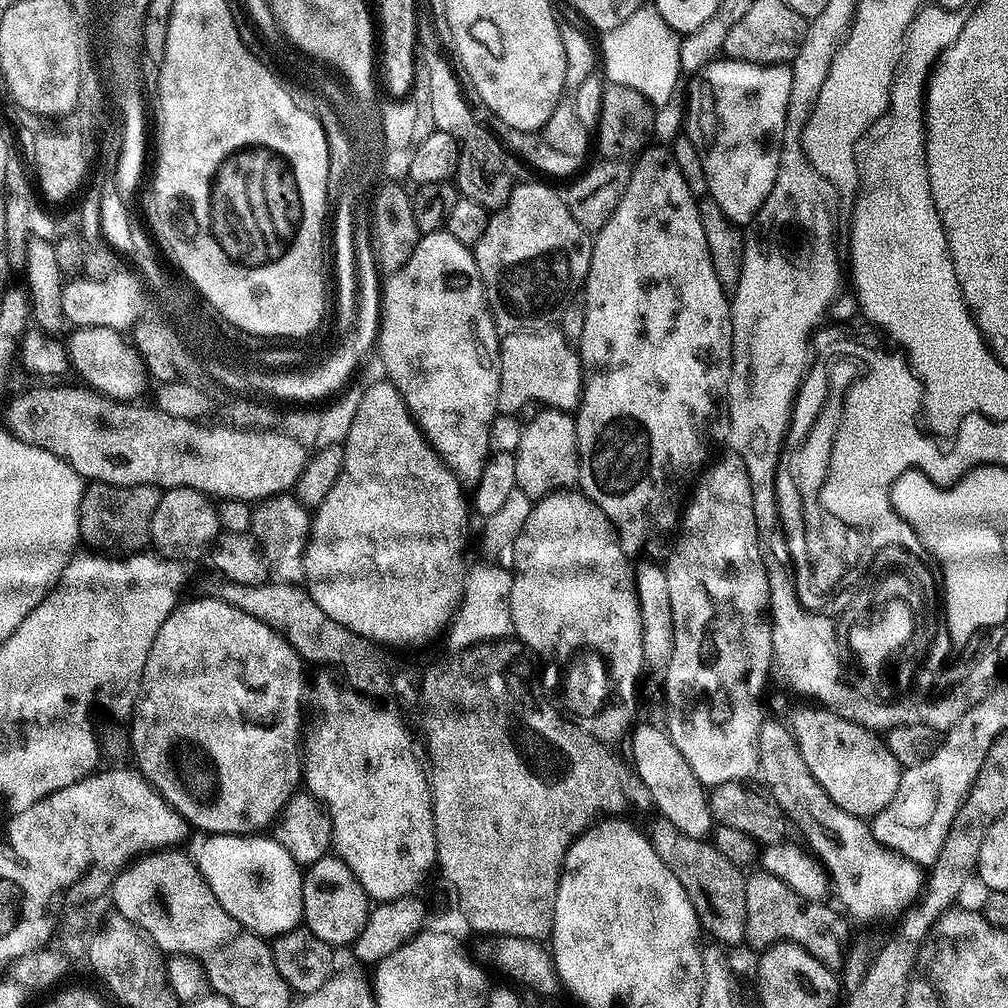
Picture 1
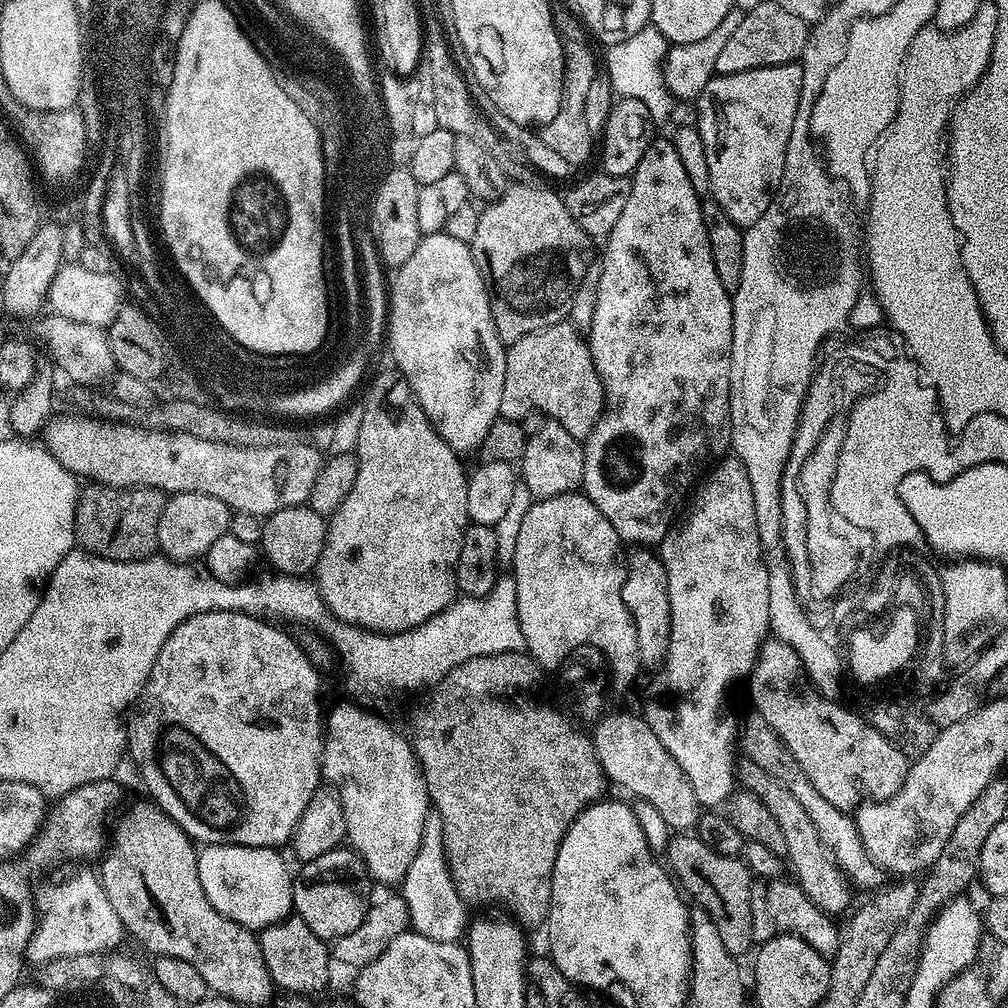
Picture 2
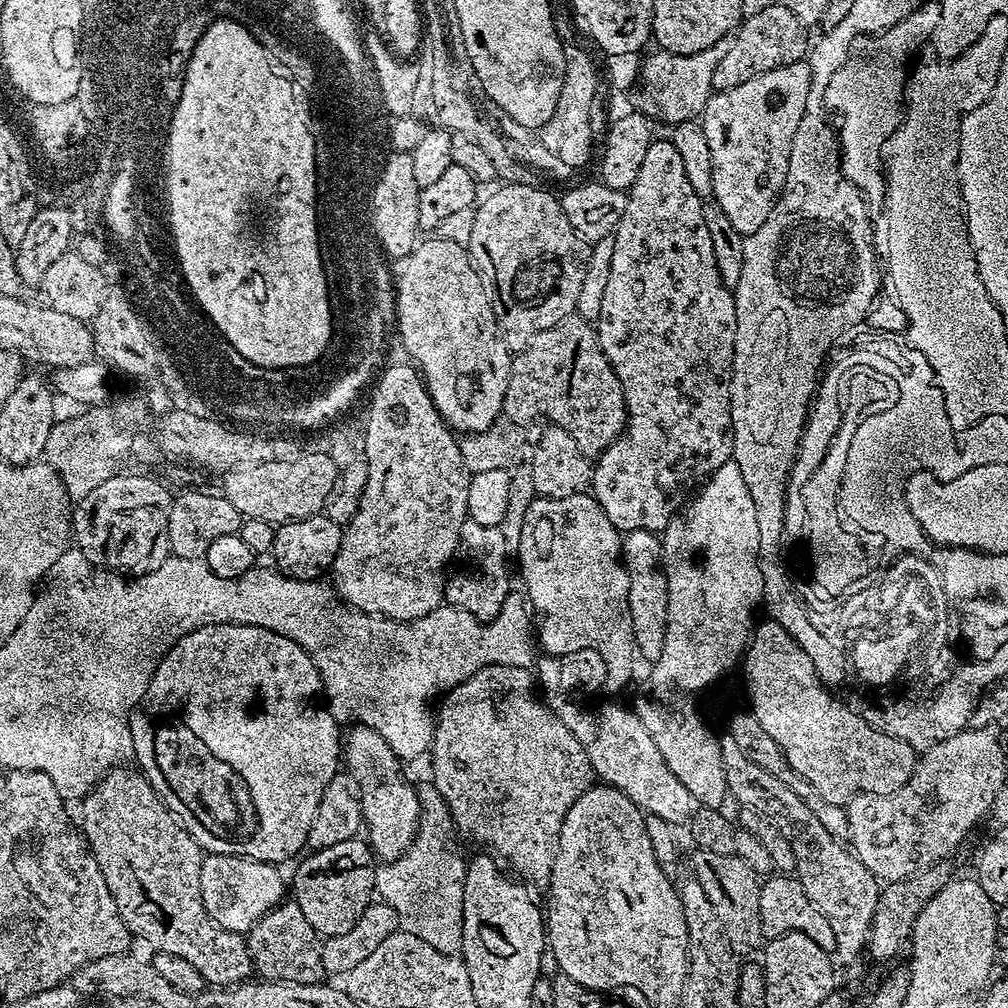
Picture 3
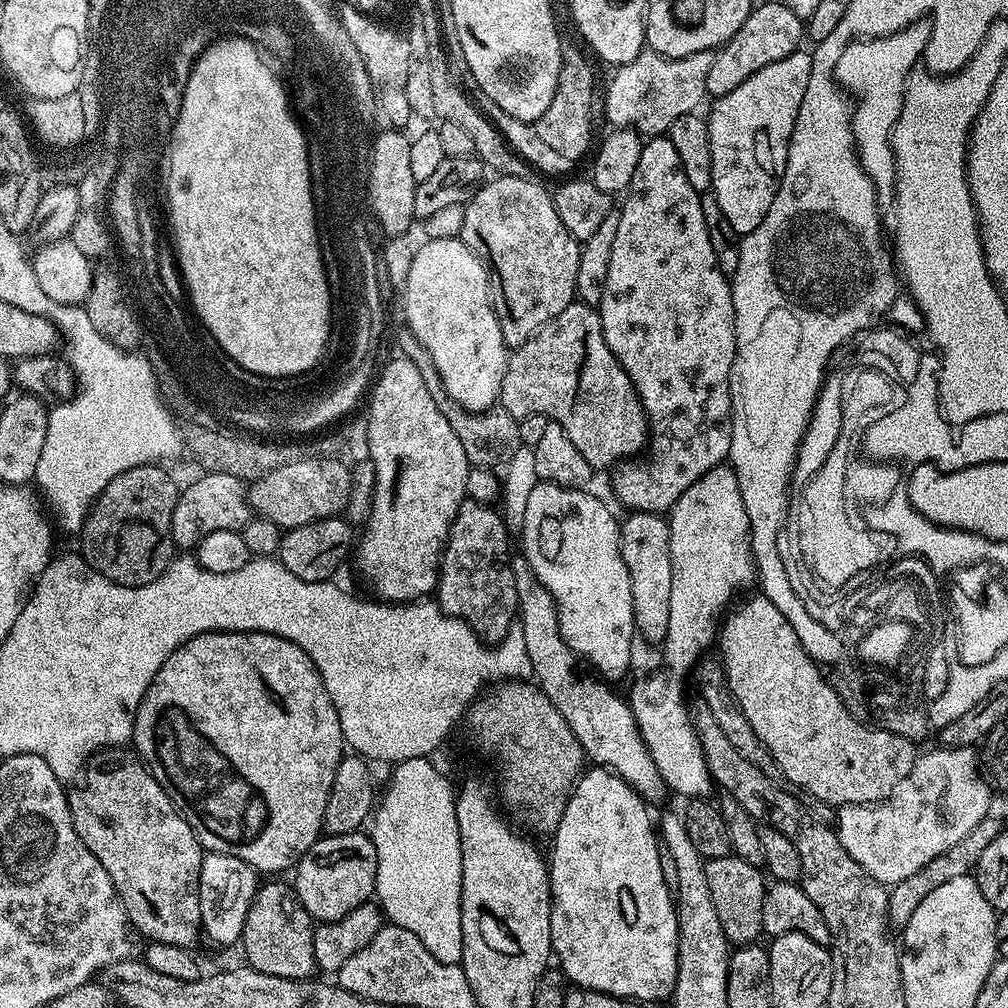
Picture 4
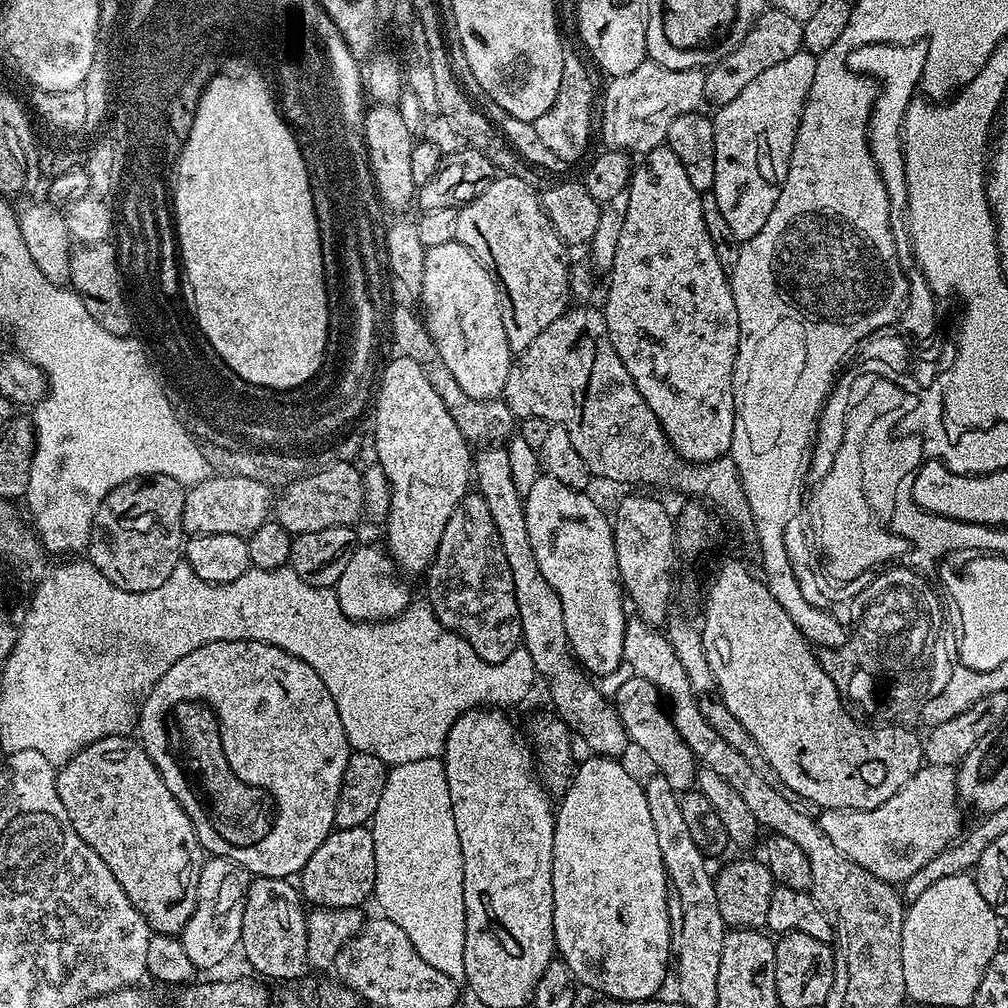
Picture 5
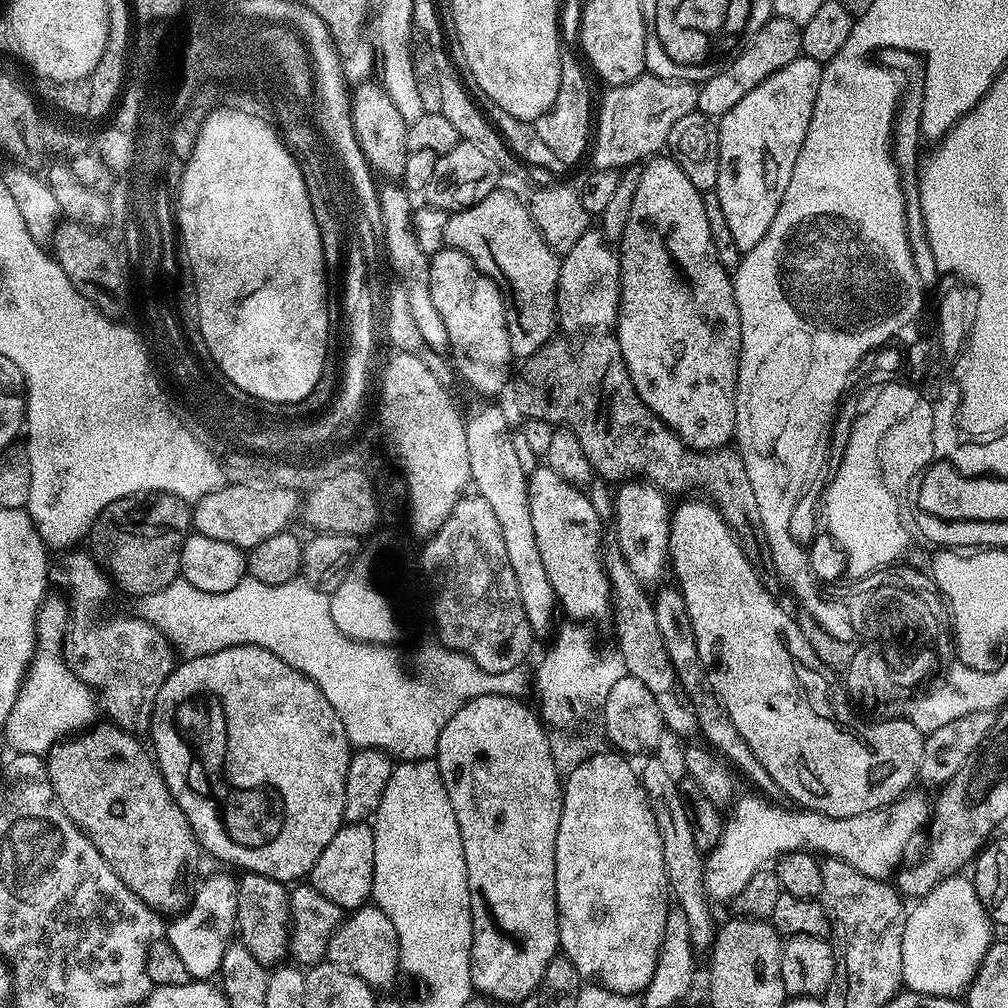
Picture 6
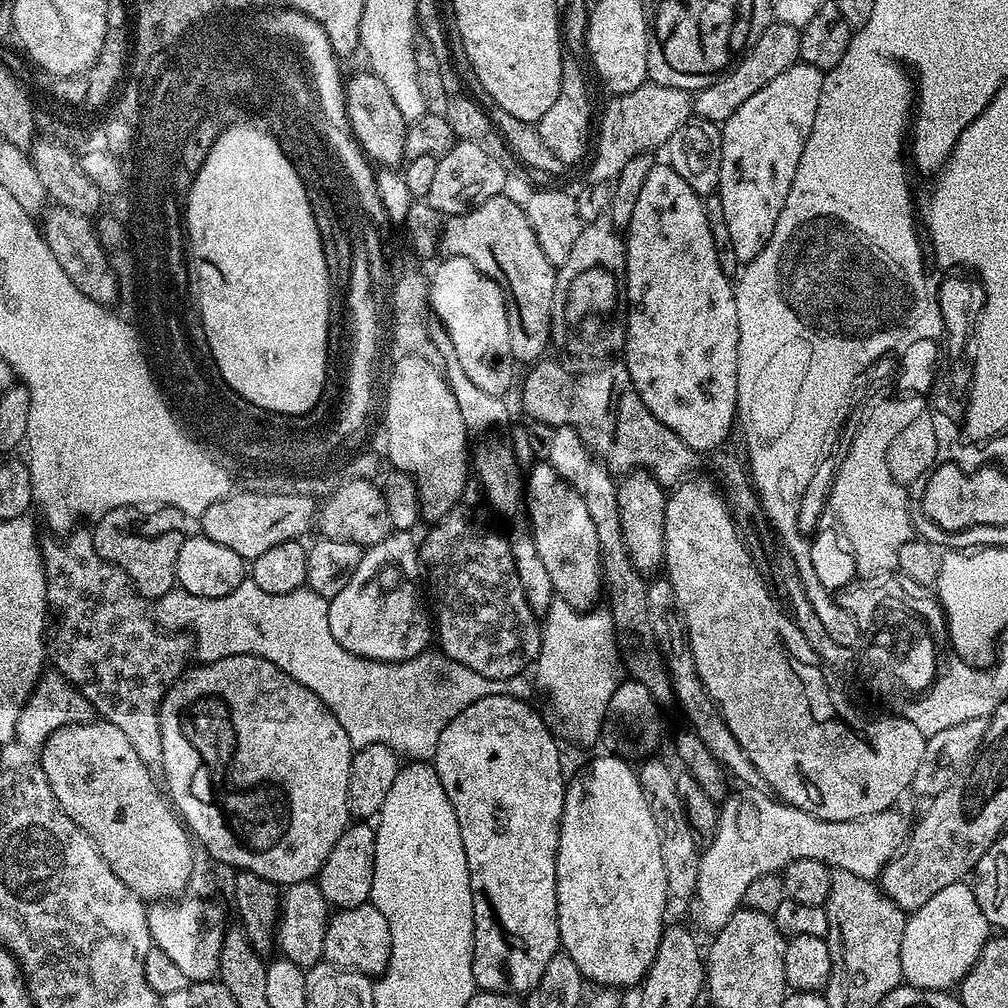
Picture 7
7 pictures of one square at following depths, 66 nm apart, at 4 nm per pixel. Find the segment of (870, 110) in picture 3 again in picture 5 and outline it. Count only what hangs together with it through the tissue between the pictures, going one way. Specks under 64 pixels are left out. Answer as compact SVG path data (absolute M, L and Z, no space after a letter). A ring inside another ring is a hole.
M925 40L911 42L891 42L863 44L852 50L847 59L847 66L852 72L865 75L880 83L875 106L869 120L869 148L875 160L876 168L884 172L888 168L888 180L883 183L892 188L892 192L900 192L900 172L905 170L904 147L902 145L902 128L905 113L914 99L920 83L923 81L926 58L929 46Z

